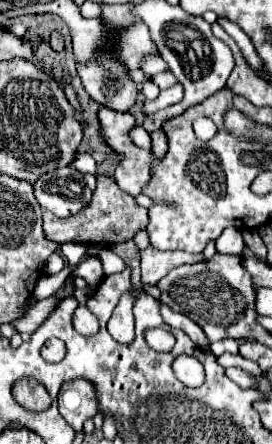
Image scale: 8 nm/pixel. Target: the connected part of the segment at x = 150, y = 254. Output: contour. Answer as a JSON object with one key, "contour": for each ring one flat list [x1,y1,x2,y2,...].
{"contour":[[153,246,141,252,141,280,147,286,157,286,173,268,203,260,201,254,193,256,187,252,159,252]]}

